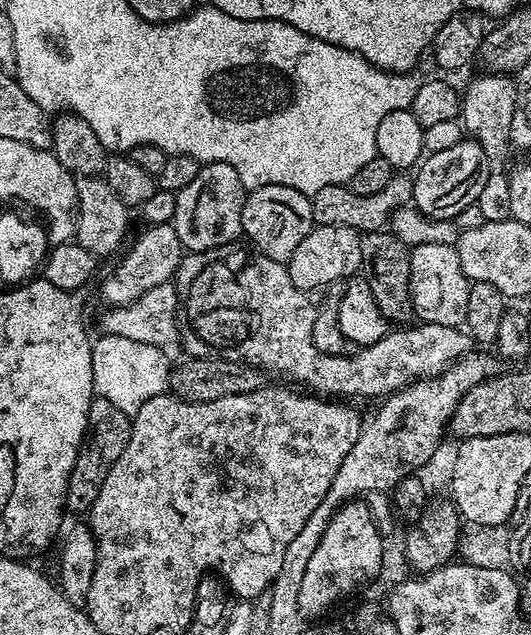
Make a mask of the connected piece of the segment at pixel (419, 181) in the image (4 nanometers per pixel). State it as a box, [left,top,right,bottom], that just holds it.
[412,138,488,220]

